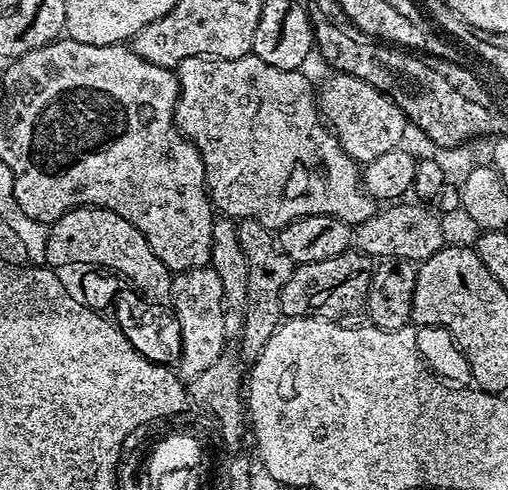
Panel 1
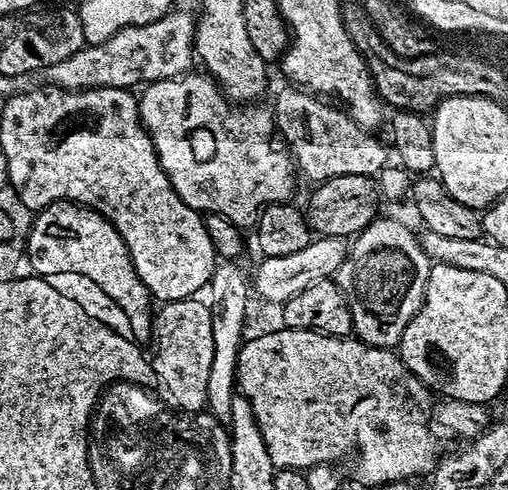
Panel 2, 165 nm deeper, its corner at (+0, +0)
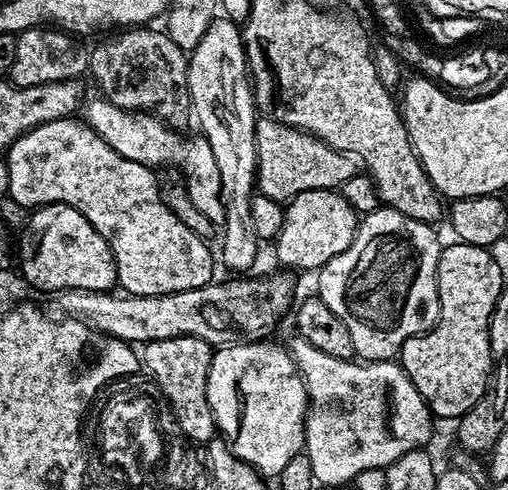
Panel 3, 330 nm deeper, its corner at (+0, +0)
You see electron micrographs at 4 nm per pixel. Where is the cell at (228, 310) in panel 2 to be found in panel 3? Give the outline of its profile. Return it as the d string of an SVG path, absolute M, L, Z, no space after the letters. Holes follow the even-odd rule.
M217 18L212 25L202 34L202 42L191 49L188 56L188 83L186 96L192 99L192 108L196 111L196 120L200 123L199 131L210 142L210 150L214 150L214 162L218 162L218 178L220 179L220 197L224 203L224 222L222 236L224 241L218 248L218 256L224 259L228 268L233 268L233 273L244 274L247 268L256 264L256 255L262 248L262 241L254 230L254 222L250 215L250 202L254 195L256 182L256 121L258 109L250 73L248 70L248 56L244 53L244 37L241 25L235 24L227 18Z

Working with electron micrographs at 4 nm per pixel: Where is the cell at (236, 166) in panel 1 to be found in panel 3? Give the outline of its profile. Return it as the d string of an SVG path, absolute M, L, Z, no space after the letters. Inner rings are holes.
M103 98L89 99L83 105L82 116L122 158L130 158L139 164L157 166L156 164L173 164L181 172L182 183L188 189L190 202L210 218L217 226L224 222L224 203L220 197L220 179L218 178L218 162L214 162L214 150L210 150L210 142L202 134L196 137L183 136L172 128L167 128L159 115L149 114L144 110L129 110L114 106Z

